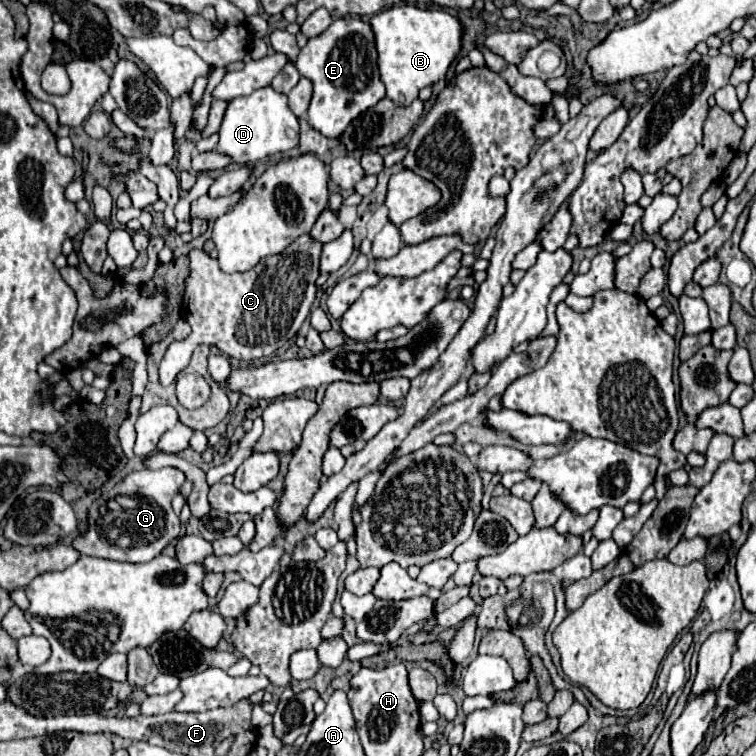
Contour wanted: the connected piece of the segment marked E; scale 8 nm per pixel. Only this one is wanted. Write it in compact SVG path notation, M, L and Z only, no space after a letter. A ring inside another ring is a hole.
M361 17L335 19L319 37L309 39L299 53L297 69L313 81L309 123L325 137L339 137L359 113L385 97L385 85L379 77L375 33L369 21Z

